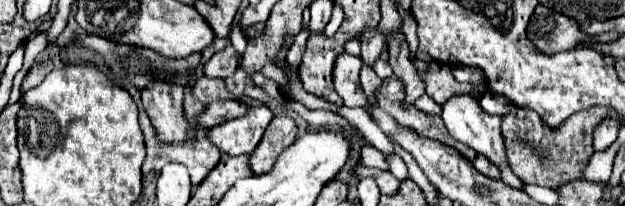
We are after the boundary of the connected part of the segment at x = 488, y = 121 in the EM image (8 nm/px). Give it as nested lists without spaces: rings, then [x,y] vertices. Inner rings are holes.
[[[461,94],[461,96],[451,96],[445,104],[443,104],[443,114],[441,114],[449,134],[471,146],[477,154],[483,154],[491,164],[495,164],[499,170],[501,170],[501,180],[507,184],[507,186],[513,186],[517,190],[523,190],[523,182],[511,172],[509,168],[509,162],[507,162],[507,154],[505,154],[505,144],[503,144],[503,136],[501,136],[501,116],[491,116],[487,112],[481,110],[479,102],[473,100],[471,96],[467,94]]]

